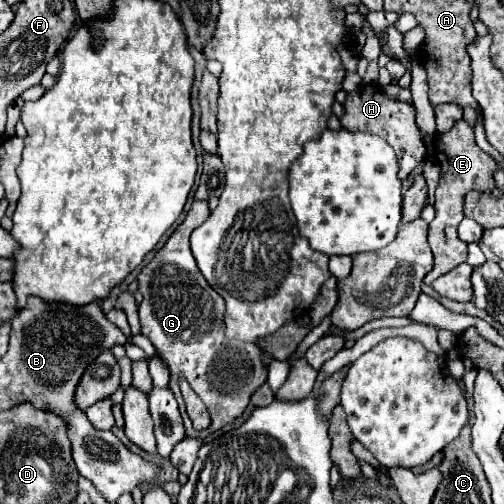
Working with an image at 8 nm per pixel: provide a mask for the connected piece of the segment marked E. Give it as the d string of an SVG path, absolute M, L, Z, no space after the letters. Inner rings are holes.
M458 120L452 130L440 134L436 138L436 160L440 166L440 182L436 188L436 218L430 222L430 230L428 230L428 244L432 248L434 254L434 268L432 272L428 272L428 276L424 278L426 284L432 284L432 280L436 280L438 276L446 274L448 270L456 268L458 264L466 262L466 242L462 242L458 238L458 224L464 218L464 196L470 190L492 190L496 188L494 180L492 180L492 172L498 170L498 164L476 144L474 140L474 130L466 124L466 120Z

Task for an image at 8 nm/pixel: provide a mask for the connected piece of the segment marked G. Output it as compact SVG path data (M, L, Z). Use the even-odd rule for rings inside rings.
M194 200L184 222L174 230L168 242L156 252L152 262L138 274L140 292L144 296L140 304L140 332L150 338L160 352L164 364L170 368L168 388L174 392L180 414L184 418L188 438L206 438L216 430L232 424L248 406L250 396L266 382L266 366L262 362L262 350L254 342L226 340L224 336L224 300L208 286L196 260L190 252L188 236L196 224L202 224L210 216L208 200ZM178 376L184 376L192 390L206 404L212 424L198 432L186 414L184 400L178 388Z

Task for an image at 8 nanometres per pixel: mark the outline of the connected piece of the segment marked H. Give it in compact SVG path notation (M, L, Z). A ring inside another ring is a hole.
M360 84L364 88L356 88L348 92L344 102L344 116L340 118L342 126L348 130L368 130L376 132L378 136L384 136L388 144L394 148L398 162L400 162L400 180L409 174L427 156L427 149L422 142L422 134L414 122L414 106L402 100L390 98L382 88L374 88L372 84Z

